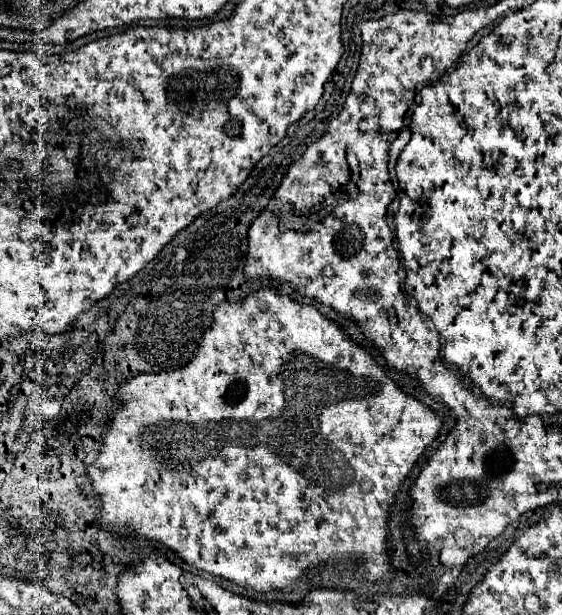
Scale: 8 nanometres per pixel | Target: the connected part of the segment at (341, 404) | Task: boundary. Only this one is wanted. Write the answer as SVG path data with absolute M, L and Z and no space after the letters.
M259 289L251 295L247 295L243 301L235 303L235 301L227 301L227 303L221 303L221 307L215 309L215 315L213 315L213 327L209 331L205 331L205 337L203 341L199 343L199 349L195 353L195 357L189 361L189 363L183 363L171 371L165 371L165 373L141 373L141 375L135 375L135 379L131 379L129 383L123 383L121 389L119 389L119 395L123 399L123 407L119 407L115 413L113 413L113 421L111 425L103 431L103 449L101 449L101 455L99 459L87 469L87 475L91 477L93 481L93 489L95 489L95 495L101 499L101 513L97 515L97 523L105 529L111 529L111 531L117 531L117 533L135 533L135 535L141 535L141 537L147 537L147 539L155 539L155 541L161 541L165 547L173 549L175 553L179 553L187 563L191 563L193 567L201 569L201 571L207 571L211 575L219 575L219 577L225 577L229 581L235 581L237 585L247 585L255 591L261 591L261 593L269 593L273 589L291 589L293 587L293 581L307 569L307 567L315 567L319 565L321 561L327 561L327 559L345 559L345 557L357 557L361 559L365 565L365 575L369 577L369 581L375 581L375 579L385 579L385 577L391 577L391 567L389 567L389 561L387 561L387 515L389 515L389 507L393 503L393 497L401 485L401 481L407 477L407 473L411 471L411 467L417 463L417 459L421 457L421 453L425 451L425 447L437 437L439 429L441 429L441 419L429 409L425 407L423 403L415 401L413 397L405 395L389 377L387 373L375 363L375 359L357 343L353 343L345 331L341 331L333 321L325 319L313 305L305 305L305 303L297 303L285 295L281 295L279 291L275 289Z

